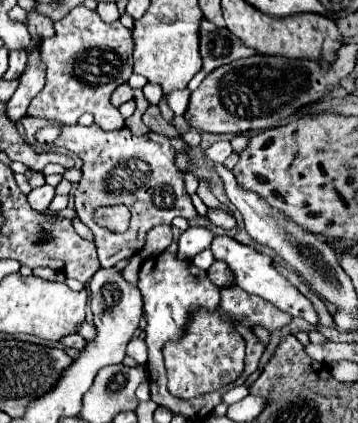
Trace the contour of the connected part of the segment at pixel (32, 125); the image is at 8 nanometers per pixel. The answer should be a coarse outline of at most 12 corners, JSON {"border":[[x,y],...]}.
{"border":[[37,117],[21,119],[27,141],[35,141],[35,131],[43,127]]}

